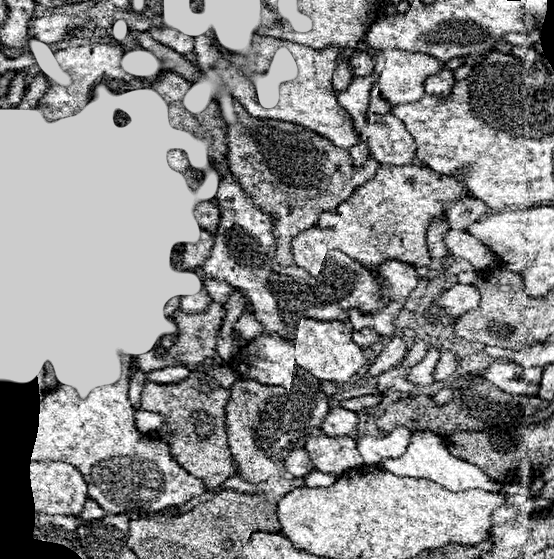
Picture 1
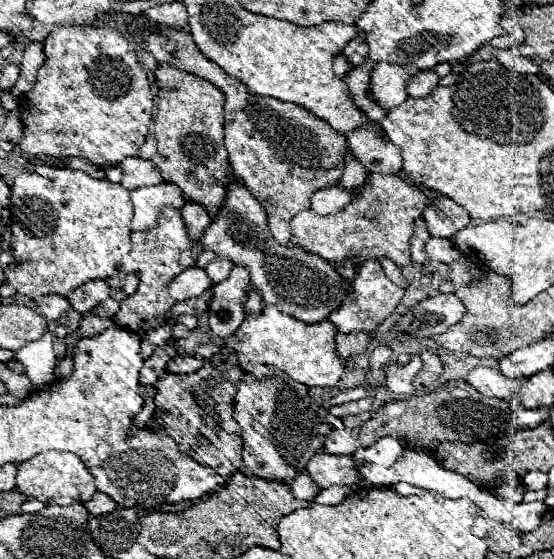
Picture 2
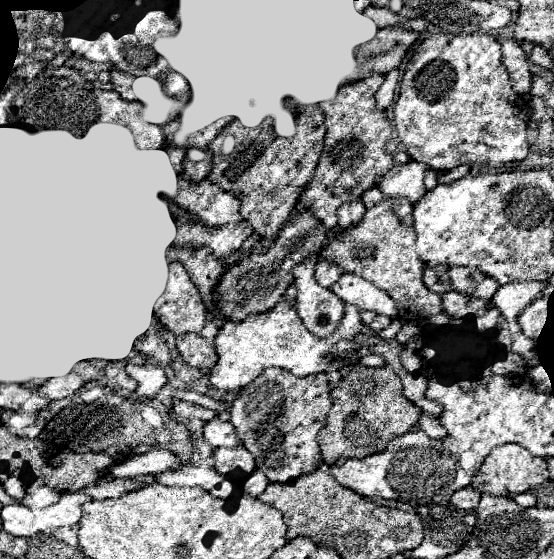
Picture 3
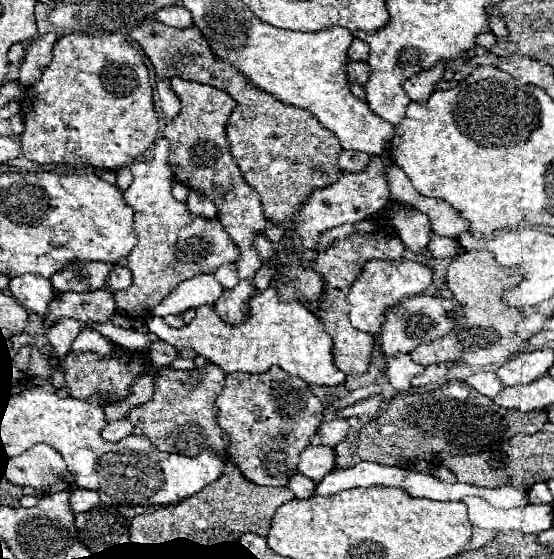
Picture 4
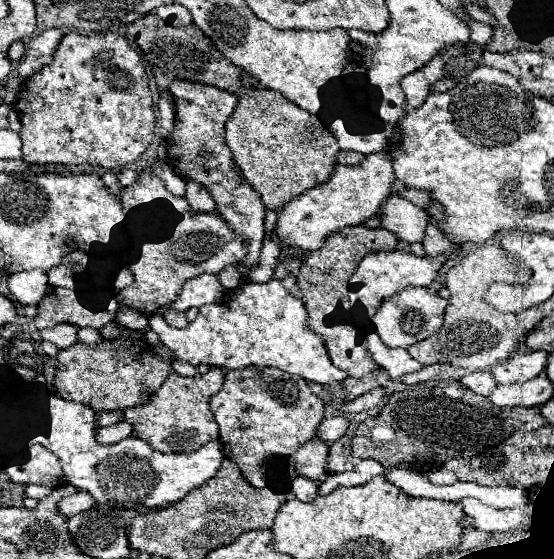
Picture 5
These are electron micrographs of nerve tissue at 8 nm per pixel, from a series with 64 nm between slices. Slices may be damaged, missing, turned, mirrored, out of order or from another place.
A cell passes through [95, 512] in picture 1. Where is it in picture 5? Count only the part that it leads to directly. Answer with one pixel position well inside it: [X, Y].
[72, 505]

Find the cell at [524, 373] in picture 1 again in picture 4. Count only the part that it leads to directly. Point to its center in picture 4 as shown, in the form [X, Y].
[487, 384]

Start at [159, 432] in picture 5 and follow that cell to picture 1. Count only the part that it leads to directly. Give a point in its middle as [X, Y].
[194, 409]

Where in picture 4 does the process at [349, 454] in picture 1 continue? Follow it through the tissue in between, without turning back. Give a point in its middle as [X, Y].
[316, 461]

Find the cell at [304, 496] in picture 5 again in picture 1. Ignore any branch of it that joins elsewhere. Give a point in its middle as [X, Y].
[297, 463]

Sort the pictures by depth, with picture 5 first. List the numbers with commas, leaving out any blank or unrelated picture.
5, 4, 3, 2, 1

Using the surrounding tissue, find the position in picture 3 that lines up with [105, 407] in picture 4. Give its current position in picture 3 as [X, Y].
[448, 407]

